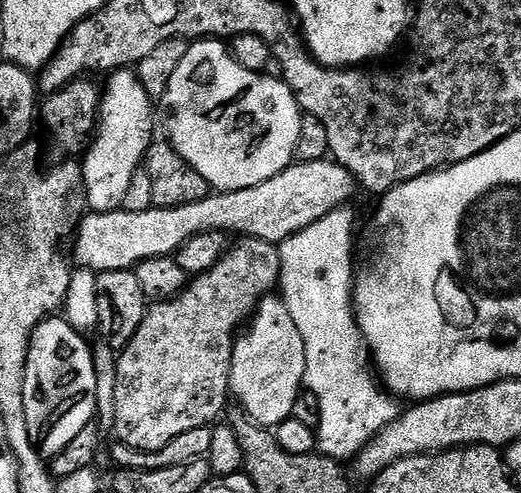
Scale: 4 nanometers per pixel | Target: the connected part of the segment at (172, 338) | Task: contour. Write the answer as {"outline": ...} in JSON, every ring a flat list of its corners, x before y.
{"outline":[[249,237,240,240,240,242,240,245,237,246,236,249,231,249,228,253,224,252,222,256,220,256,219,262,216,263,212,269,198,274,198,276,188,284,187,288,184,289,183,292,178,293,176,297,156,300,154,304,148,308,146,315,143,316,141,327,137,327,137,331,133,335,131,342,122,346,120,353,123,354,118,354,115,363,115,370,117,371,117,407,115,408,115,427,113,433,114,436,119,436,116,437,118,444,128,445,141,451,157,451,161,447,165,447,165,443,173,443,173,439,177,439,177,435,185,435,185,431,193,431,193,427,214,426,216,422,224,416,225,410,229,405,231,360,233,359,237,334,240,332,244,322,258,310,259,302,262,301,264,297,276,292,275,284,280,284,283,275,283,260,279,257,278,244,270,241,262,241,256,237]]}

